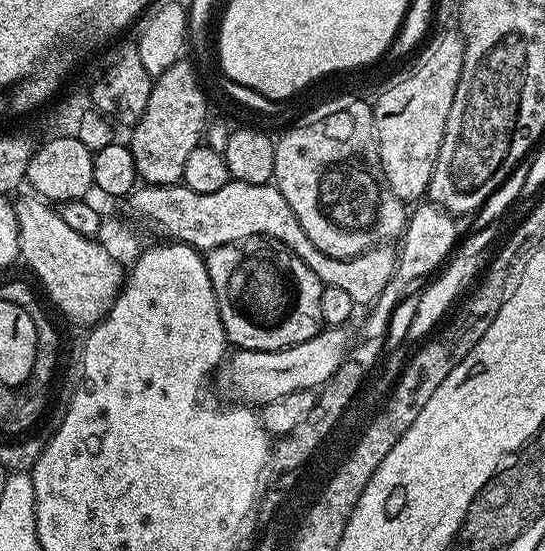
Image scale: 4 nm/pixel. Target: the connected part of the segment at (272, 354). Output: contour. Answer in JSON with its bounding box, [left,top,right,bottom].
[217,325,351,407]

